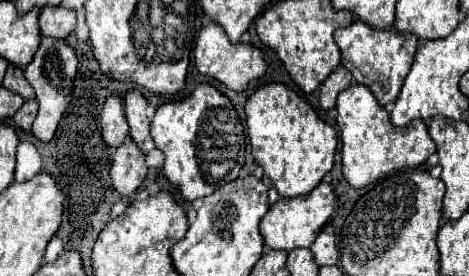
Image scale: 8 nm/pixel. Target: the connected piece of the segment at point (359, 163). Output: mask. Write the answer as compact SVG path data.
M352 83L346 91L342 91L336 101L336 111L336 123L342 139L342 173L356 189L362 189L402 167L416 167L436 151L436 143L428 135L426 125L392 125L388 111L376 101L374 93L366 85Z

